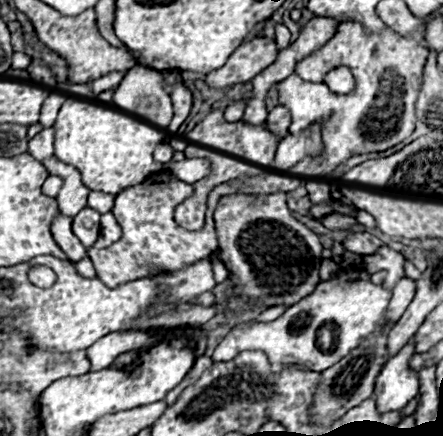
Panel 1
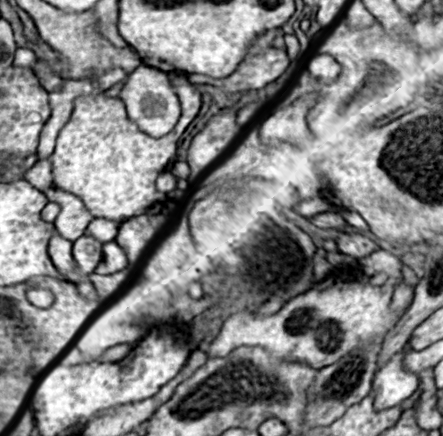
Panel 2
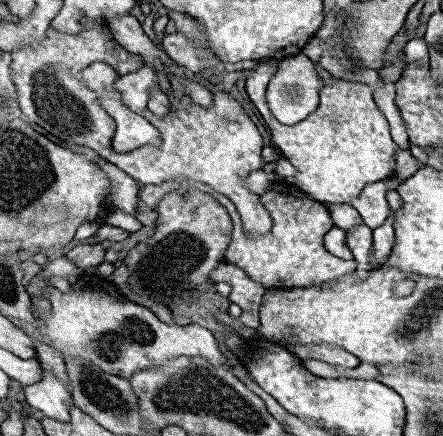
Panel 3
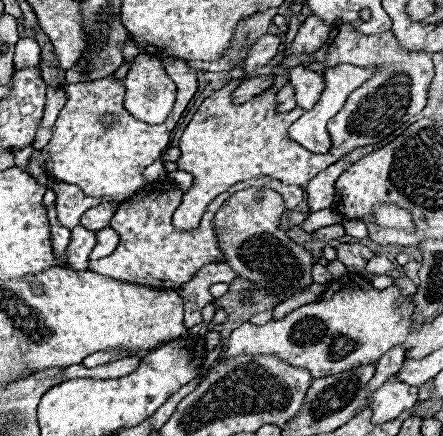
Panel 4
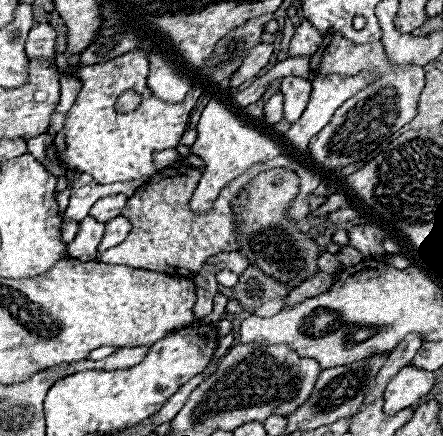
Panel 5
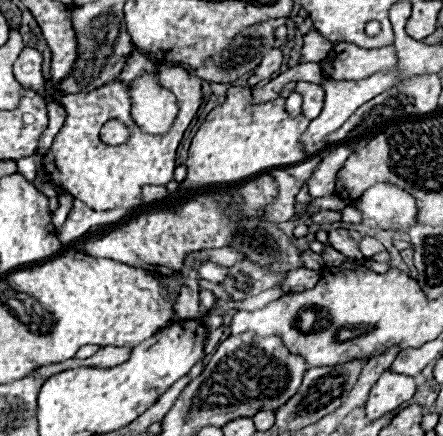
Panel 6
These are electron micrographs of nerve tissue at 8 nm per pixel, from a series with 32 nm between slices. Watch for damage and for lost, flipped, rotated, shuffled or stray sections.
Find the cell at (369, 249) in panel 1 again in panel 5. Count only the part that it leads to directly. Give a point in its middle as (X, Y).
(369, 239)

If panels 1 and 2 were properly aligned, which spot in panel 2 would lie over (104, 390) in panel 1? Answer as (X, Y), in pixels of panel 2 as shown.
(97, 384)

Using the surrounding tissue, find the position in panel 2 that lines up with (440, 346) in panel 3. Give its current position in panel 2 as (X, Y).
(5, 358)

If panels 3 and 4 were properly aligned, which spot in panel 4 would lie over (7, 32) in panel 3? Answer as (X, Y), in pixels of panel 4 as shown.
(435, 32)

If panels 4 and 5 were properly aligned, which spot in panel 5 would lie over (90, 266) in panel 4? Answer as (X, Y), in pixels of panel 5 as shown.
(98, 258)

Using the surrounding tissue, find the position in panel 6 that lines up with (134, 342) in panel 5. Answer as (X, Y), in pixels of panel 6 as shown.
(121, 341)

